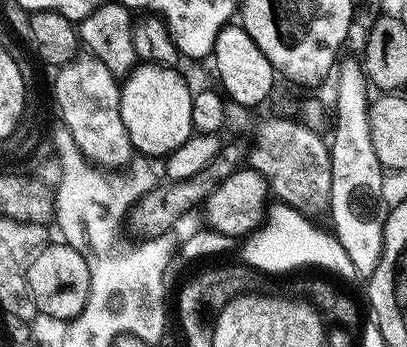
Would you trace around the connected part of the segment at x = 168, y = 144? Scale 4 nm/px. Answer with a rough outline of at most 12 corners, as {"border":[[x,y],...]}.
{"border":[[142,62],[121,81],[130,147],[165,158],[195,135],[177,67]]}

